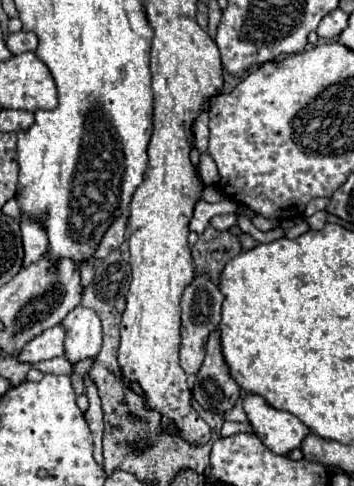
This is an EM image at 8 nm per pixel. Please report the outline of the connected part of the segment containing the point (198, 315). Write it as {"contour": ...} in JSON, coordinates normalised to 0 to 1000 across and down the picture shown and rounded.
{"contour":[[[556,568],[517,601],[511,613],[511,720],[506,720],[506,753],[517,757],[523,770],[556,770],[573,737],[579,737],[579,708],[585,695],[602,679],[613,679],[619,658],[624,658],[624,626],[630,626],[630,609],[613,593],[613,584],[602,584],[590,576],[590,568]]]}

